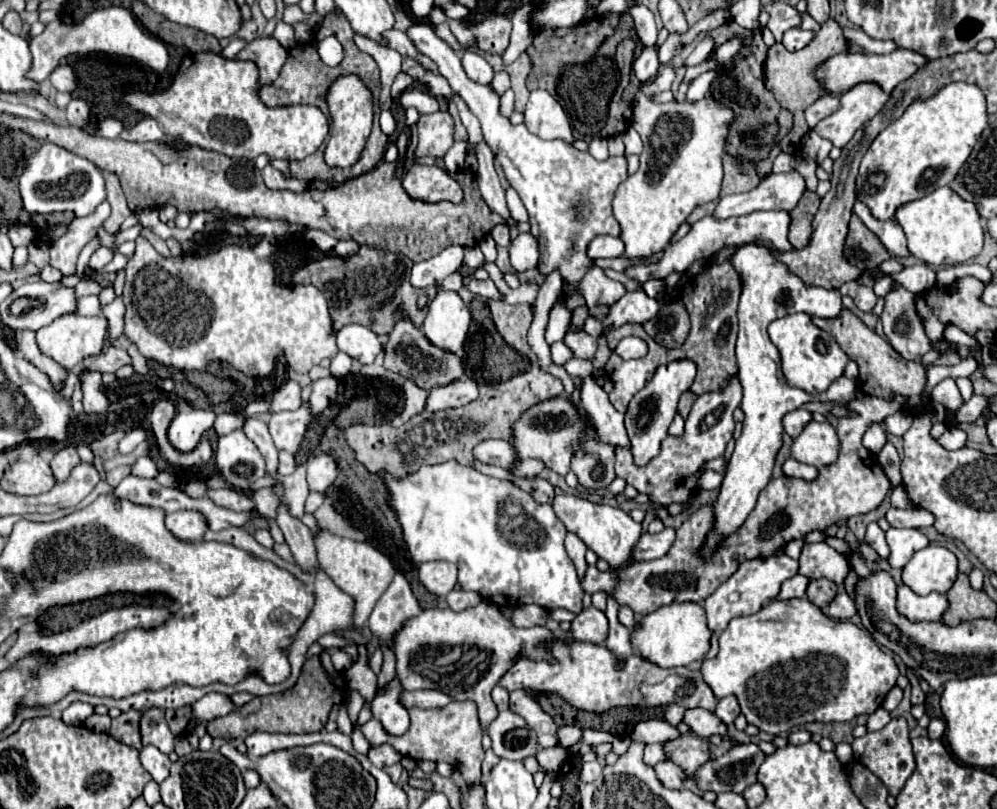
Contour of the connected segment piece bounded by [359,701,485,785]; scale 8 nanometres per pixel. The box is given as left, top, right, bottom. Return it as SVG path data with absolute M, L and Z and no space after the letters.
M453 701L441 709L409 709L409 717L411 727L403 737L387 737L375 719L359 725L359 729L369 741L369 747L389 743L403 757L411 757L415 761L459 761L459 765L463 765L463 773L459 773L463 781L471 781L471 785L475 785L475 781L481 783L481 761L485 755L481 747L483 729L477 717L477 705L473 701Z

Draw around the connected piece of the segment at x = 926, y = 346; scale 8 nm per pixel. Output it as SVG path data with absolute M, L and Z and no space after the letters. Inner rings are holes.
M893 283L893 289L885 295L885 307L883 307L883 313L881 313L881 323L883 323L883 329L885 329L885 335L891 343L891 347L901 353L905 359L909 361L921 361L921 357L925 353L929 353L931 349L937 349L937 351L943 351L943 353L951 353L951 345L953 345L953 351L963 359L963 357L973 357L981 363L981 347L963 347L963 345L955 345L955 343L933 343L929 341L929 337L925 335L925 329L923 329L923 323L919 321L919 315L917 315L917 309L915 309L915 299L917 295L907 291L901 283Z

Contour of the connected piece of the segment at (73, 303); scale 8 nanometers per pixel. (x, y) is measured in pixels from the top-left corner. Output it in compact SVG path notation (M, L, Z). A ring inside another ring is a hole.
M37 279L37 281L25 283L19 289L15 289L1 303L1 321L7 327L11 327L13 331L23 331L23 329L39 331L41 327L53 323L57 317L75 313L75 311L77 311L77 297L75 297L73 287L63 287L61 281L45 283L45 281ZM19 297L29 297L29 299L37 297L37 299L41 299L41 307L33 307L29 313L23 311L21 315L13 315L9 307Z

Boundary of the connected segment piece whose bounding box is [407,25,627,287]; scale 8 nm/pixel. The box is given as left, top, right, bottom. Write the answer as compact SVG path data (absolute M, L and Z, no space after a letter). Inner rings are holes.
M413 25L407 35L421 53L437 63L451 89L465 99L469 109L481 121L487 145L493 149L507 181L519 193L529 213L531 235L539 243L537 269L541 275L549 275L557 269L563 283L577 287L577 283L593 267L593 259L587 257L587 245L597 235L619 237L619 223L611 213L611 201L619 183L627 179L625 155L597 161L587 151L577 151L563 139L547 141L535 137L535 133L531 133L523 123L511 125L511 121L499 113L499 95L493 89L471 81L463 73L459 57L443 39L435 35L431 25Z

